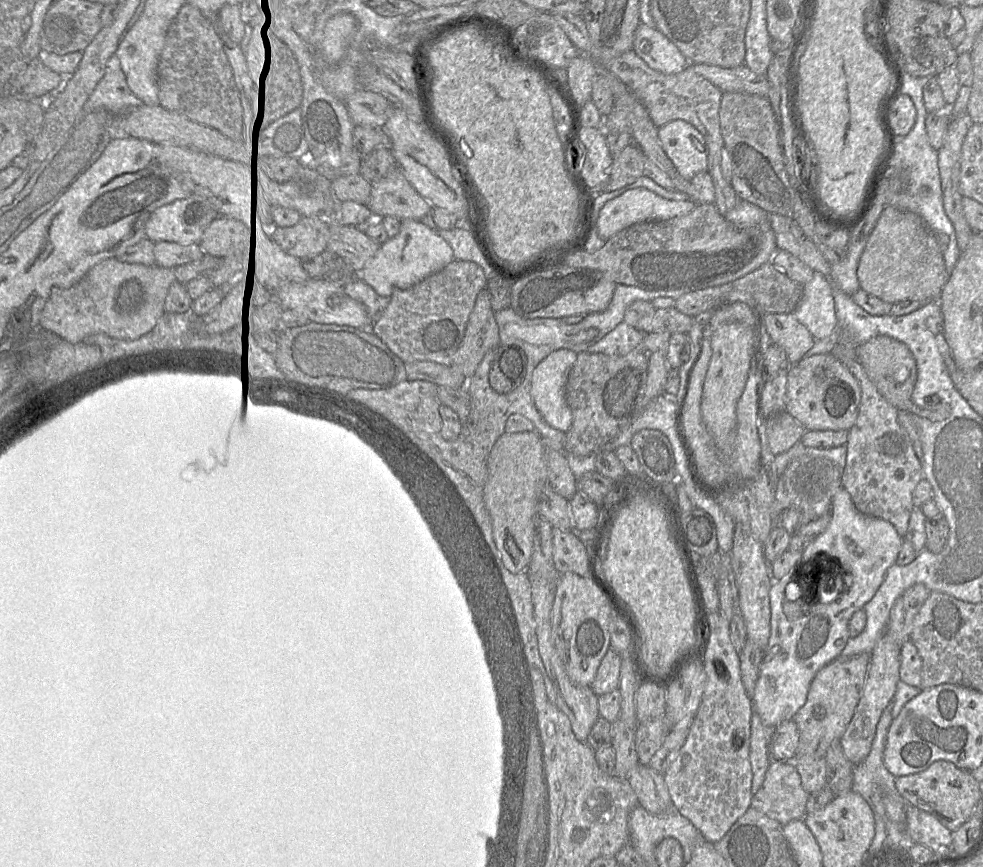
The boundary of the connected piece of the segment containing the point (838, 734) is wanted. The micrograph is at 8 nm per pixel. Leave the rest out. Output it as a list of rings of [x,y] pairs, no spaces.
[[[870,654],[838,657],[816,673],[805,704],[792,719],[799,732],[795,759],[803,756],[825,757],[832,741],[842,737],[860,701],[870,664]]]

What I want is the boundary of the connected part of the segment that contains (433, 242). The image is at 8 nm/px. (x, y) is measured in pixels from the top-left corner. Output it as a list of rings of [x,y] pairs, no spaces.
[[[420,220],[401,221],[399,233],[381,245],[366,263],[360,278],[380,296],[391,297],[397,290],[409,289],[430,275],[444,269],[454,259],[450,244]]]

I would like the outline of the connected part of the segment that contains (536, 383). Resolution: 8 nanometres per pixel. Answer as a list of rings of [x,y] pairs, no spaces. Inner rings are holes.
[[[559,349],[546,356],[534,369],[531,396],[544,420],[553,428],[567,432],[572,411],[566,401],[566,384],[577,360],[576,352]]]

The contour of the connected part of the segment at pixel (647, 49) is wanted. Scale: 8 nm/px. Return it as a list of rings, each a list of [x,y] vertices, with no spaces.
[[[641,16],[633,50],[650,68],[665,74],[679,73],[689,65],[678,47],[651,23],[642,22]]]

